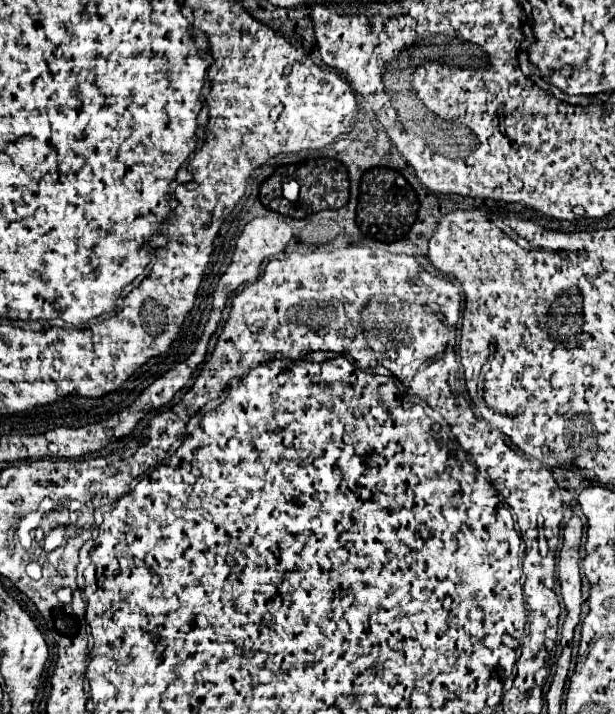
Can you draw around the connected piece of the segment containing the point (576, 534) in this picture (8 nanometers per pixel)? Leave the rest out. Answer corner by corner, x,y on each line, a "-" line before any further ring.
572,517
564,527
564,545
580,545
582,541
582,521
580,517

